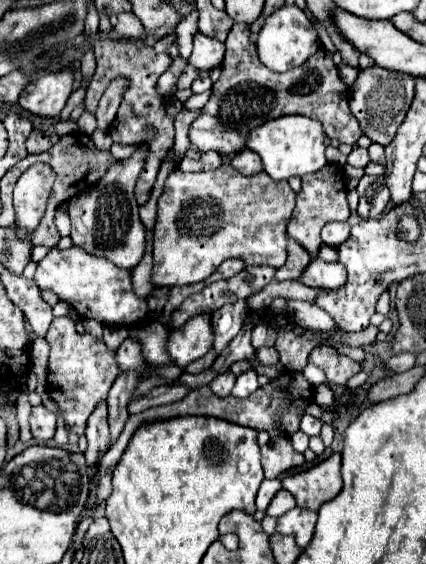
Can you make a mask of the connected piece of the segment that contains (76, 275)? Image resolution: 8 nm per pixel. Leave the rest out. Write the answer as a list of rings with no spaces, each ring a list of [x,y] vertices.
[[[72,246],[68,250],[52,248],[40,262],[34,274],[34,282],[40,290],[52,290],[60,300],[68,302],[80,318],[92,318],[102,324],[134,326],[148,318],[148,306],[132,290],[130,270],[116,268],[110,260],[86,254],[82,248]]]

